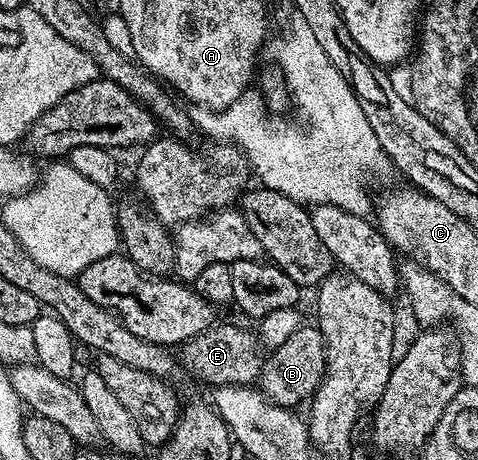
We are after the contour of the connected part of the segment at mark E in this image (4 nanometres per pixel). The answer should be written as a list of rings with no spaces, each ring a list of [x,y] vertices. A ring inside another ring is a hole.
[[[216,324],[214,326],[210,326],[205,332],[201,332],[197,336],[193,336],[190,338],[188,342],[182,343],[181,351],[183,350],[183,362],[181,358],[181,366],[188,370],[189,373],[192,374],[195,378],[200,378],[203,382],[212,382],[212,387],[218,388],[220,386],[233,386],[236,384],[255,384],[259,381],[260,374],[263,373],[263,366],[265,363],[265,350],[261,345],[260,339],[256,337],[254,333],[252,335],[249,331],[246,330],[243,326],[222,326],[222,324]]]

